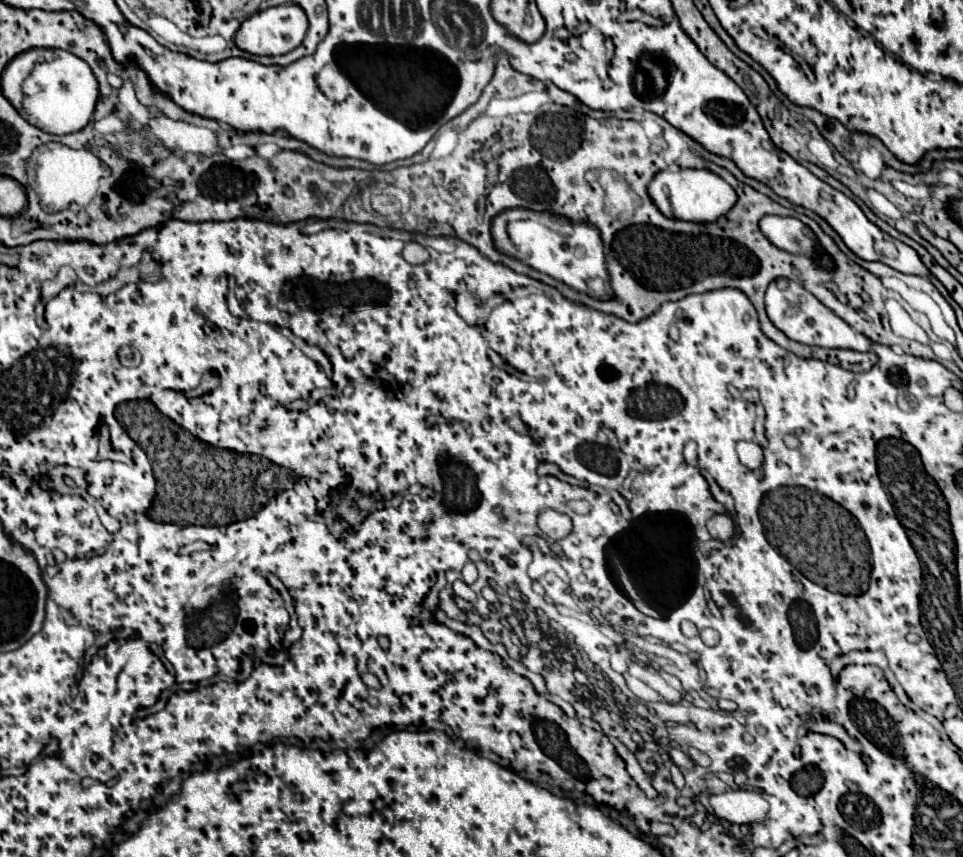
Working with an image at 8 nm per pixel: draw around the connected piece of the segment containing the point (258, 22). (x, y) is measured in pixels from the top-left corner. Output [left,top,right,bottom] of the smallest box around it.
[235,4,309,56]

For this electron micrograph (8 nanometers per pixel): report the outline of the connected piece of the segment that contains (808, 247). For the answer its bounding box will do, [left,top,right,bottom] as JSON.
[759,216,813,254]

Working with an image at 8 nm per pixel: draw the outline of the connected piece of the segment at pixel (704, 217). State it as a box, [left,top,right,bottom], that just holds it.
[649,168,737,222]

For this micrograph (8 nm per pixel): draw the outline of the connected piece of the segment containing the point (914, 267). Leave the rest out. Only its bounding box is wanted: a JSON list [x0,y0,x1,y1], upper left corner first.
[883,238,927,276]

